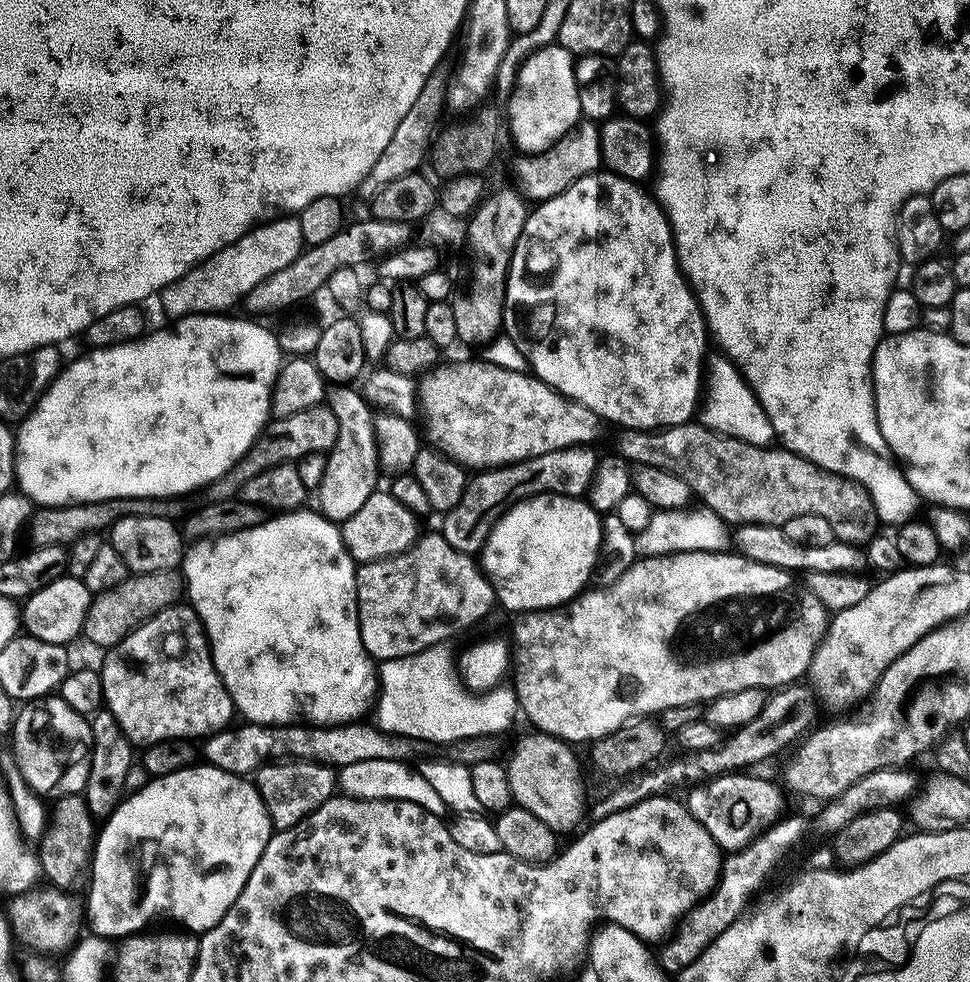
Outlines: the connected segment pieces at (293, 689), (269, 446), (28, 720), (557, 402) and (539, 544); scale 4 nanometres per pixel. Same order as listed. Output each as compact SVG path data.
M292 510L287 514L276 514L273 520L265 519L263 523L256 524L252 528L242 529L237 532L227 532L224 535L213 535L211 538L197 539L185 551L184 559L182 561L182 577L186 583L186 597L187 603L200 616L200 621L204 624L204 632L208 635L208 644L212 648L212 661L216 663L218 674L222 678L222 682L226 686L226 690L232 699L233 709L237 713L244 715L245 721L254 724L267 724L269 726L288 726L293 722L307 722L312 726L339 726L341 724L350 724L359 721L368 711L373 711L374 705L378 700L378 668L371 656L369 656L366 646L362 642L362 634L360 633L360 619L358 618L358 606L356 605L356 569L357 565L354 563L352 555L344 549L344 539L340 537L339 527L333 521L328 520L327 517L321 515L319 511L304 512L305 510Z
M327 406L302 410L302 414L290 414L290 418L285 420L273 419L256 443L250 446L250 450L246 450L244 457L230 470L226 470L226 474L207 485L207 499L214 503L235 500L239 497L240 488L246 486L246 482L250 482L250 478L254 478L262 470L279 464L291 464L311 452L327 453L334 447L337 438L338 420Z
M58 694L29 700L21 708L24 709L15 713L10 733L12 752L16 755L14 766L28 787L41 793L52 792L56 796L83 793L84 783L88 780L88 758L92 755L92 726L89 717L74 710Z
M464 360L461 364L440 362L429 367L419 377L418 408L420 412L424 411L422 432L435 451L455 460L465 469L491 470L506 464L516 464L519 460L529 460L538 454L593 443L591 440L595 438L596 430L602 426L594 410L560 395L531 374L512 372L508 368L477 360Z
M529 496L513 504L491 525L482 549L482 571L492 581L499 603L505 604L515 614L535 612L546 608L558 608L575 600L585 591L592 567L600 556L601 513L587 499L574 496Z

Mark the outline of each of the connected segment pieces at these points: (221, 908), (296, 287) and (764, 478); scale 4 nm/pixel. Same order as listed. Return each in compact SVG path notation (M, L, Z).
M207 762L197 763L190 768L183 768L174 774L166 774L165 776L149 779L148 784L142 786L142 790L125 795L118 807L112 811L111 816L103 821L103 824L104 829L101 832L99 829L98 835L94 840L94 851L90 856L92 885L88 888L86 920L89 925L92 923L91 931L95 935L107 938L131 936L147 929L151 925L148 923L155 916L160 915L169 916L170 919L177 920L180 923L177 925L183 926L189 933L203 934L209 932L226 914L226 910L230 910L230 906L234 906L234 902L238 898L238 894L242 894L242 886L246 886L246 882L250 878L258 858L262 858L262 854L268 845L268 839L274 835L272 820L268 816L267 806L264 804L256 784L251 779L236 776L232 772L227 772L221 768L215 768L213 764Z
M375 218L367 219L350 226L348 224L334 237L326 239L321 244L305 247L300 256L294 258L294 262L290 262L290 266L278 270L278 274L270 274L270 278L258 282L258 286L254 286L254 290L250 290L250 294L244 297L243 307L248 307L253 312L249 312L253 317L264 318L260 316L268 316L271 312L280 312L283 308L290 307L291 304L302 303L303 300L304 302L311 301L314 292L327 285L334 270L342 265L364 266L369 263L367 260L374 260L384 253L387 255L390 252L388 250L395 244L402 243L410 231L407 224L386 222Z
M704 426L692 427L681 427L680 436L676 436L679 433L676 428L665 428L655 437L655 443L663 452L668 452L672 460L680 460L680 468L684 468L684 480L691 491L696 496L700 495L705 500L701 501L729 525L783 526L790 522L790 518L798 518L798 514L819 514L821 518L826 518L826 522L830 522L830 526L834 526L837 541L845 544L864 546L878 535L876 527L881 527L882 521L876 513L872 495L855 480L839 476L837 472L828 472L783 446L746 444L740 448L740 440L730 436L727 436L728 456L716 456L716 452L708 452L708 456L712 456L712 472L708 472L708 456L700 452L700 456L696 456L696 464L692 464L688 448L692 448L692 444L698 440L716 444L719 433L709 431Z

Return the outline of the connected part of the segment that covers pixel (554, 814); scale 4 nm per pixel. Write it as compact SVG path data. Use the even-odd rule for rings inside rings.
M547 734L532 735L536 736L526 737L512 762L506 766L513 801L519 807L530 810L534 818L542 818L542 822L546 822L546 826L553 828L557 834L575 833L585 823L584 784L580 781L576 758L565 741Z

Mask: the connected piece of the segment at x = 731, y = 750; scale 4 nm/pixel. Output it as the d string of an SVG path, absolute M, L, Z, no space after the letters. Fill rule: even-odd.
M800 686L781 687L779 691L769 697L762 714L758 714L758 718L754 718L754 722L735 729L729 735L732 737L715 749L718 755L724 756L728 760L728 765L733 770L740 770L743 769L740 767L746 764L754 764L758 760L764 760L774 755L775 752L782 751L787 744L793 743L792 745L795 745L813 727L814 704L812 700L814 701L814 694L809 687L796 687Z

